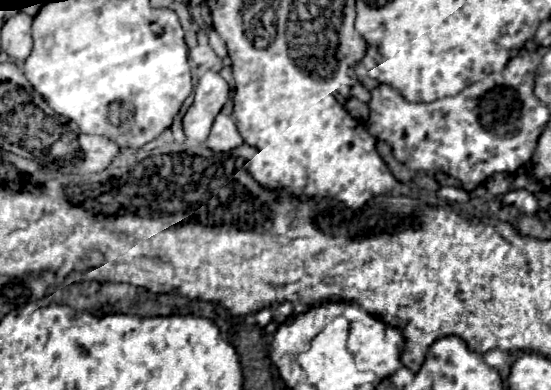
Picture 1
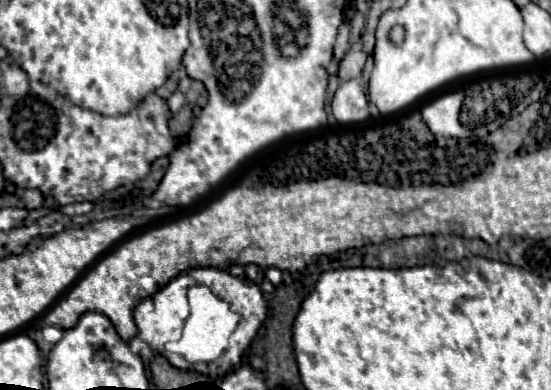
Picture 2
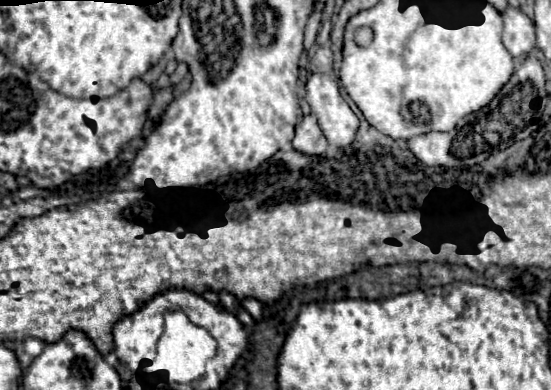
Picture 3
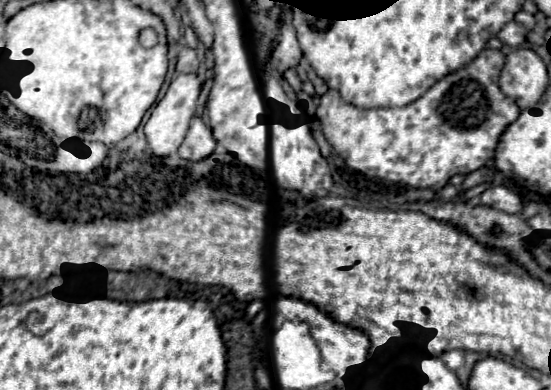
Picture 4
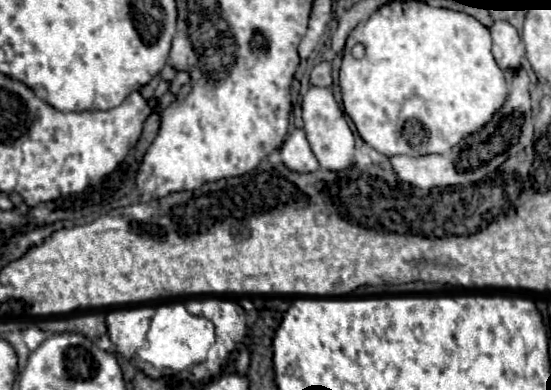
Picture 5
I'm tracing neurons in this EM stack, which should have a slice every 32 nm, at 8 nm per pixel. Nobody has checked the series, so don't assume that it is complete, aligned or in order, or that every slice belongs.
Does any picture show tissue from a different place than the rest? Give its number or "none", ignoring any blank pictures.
none

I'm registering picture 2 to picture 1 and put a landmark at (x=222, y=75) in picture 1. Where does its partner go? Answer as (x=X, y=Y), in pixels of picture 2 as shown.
(x=336, y=85)

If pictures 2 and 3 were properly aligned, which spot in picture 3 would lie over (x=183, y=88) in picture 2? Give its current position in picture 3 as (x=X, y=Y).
(x=165, y=73)

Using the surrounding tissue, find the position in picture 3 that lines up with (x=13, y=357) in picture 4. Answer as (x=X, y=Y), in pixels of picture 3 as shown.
(x=491, y=338)

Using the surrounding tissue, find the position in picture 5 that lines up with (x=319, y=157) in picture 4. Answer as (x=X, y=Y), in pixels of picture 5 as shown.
(x=144, y=160)

